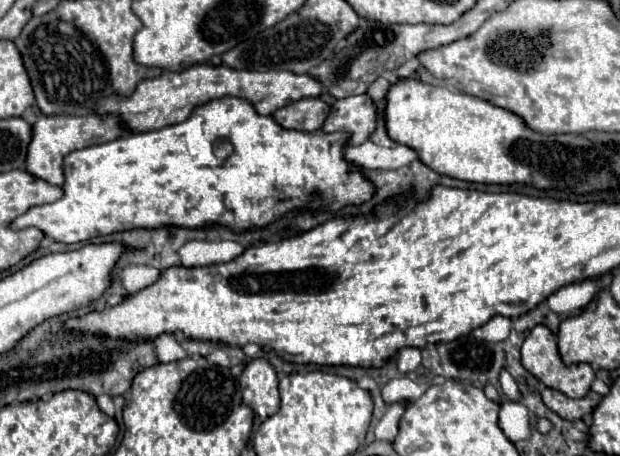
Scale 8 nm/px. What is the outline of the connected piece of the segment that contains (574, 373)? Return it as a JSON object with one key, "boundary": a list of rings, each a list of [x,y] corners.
{"boundary":[[[542,324],[536,326],[536,328],[528,334],[528,338],[526,338],[524,346],[522,346],[522,364],[524,364],[524,368],[526,368],[528,372],[532,372],[532,374],[534,374],[540,382],[544,382],[548,388],[558,390],[558,392],[566,394],[568,398],[584,398],[584,396],[588,394],[588,390],[590,390],[592,380],[596,378],[594,368],[592,368],[590,364],[570,364],[570,366],[566,366],[566,364],[562,362],[560,354],[558,354],[558,346],[556,346],[554,334],[552,334],[546,326],[542,326]]]}

